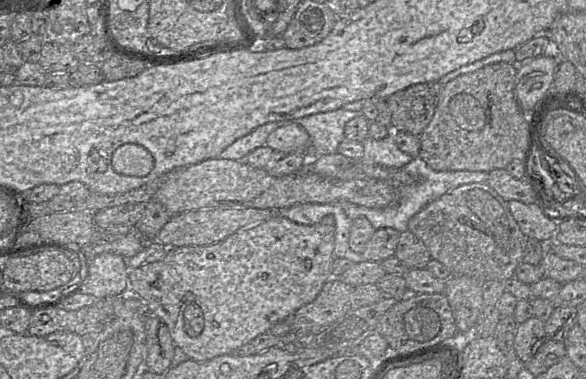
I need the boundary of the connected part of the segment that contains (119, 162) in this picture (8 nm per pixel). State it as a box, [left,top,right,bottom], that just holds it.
[111,143,154,177]

